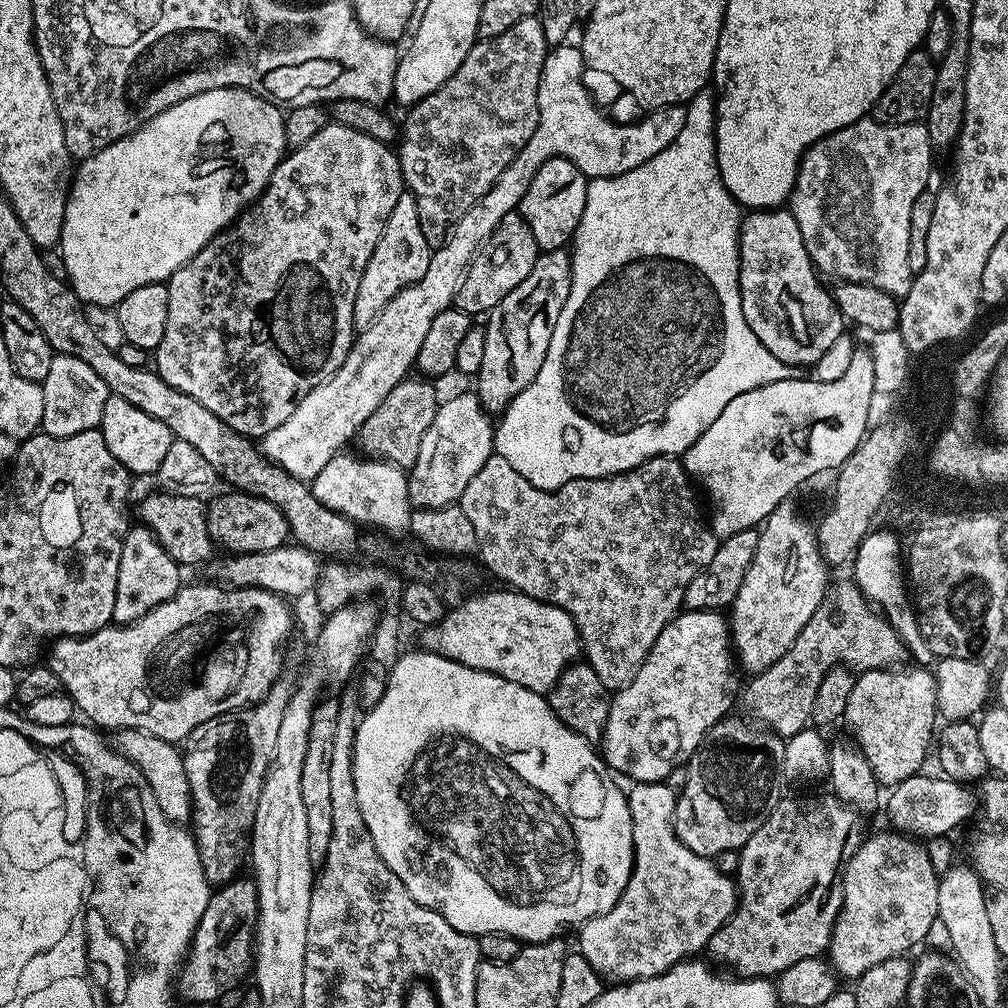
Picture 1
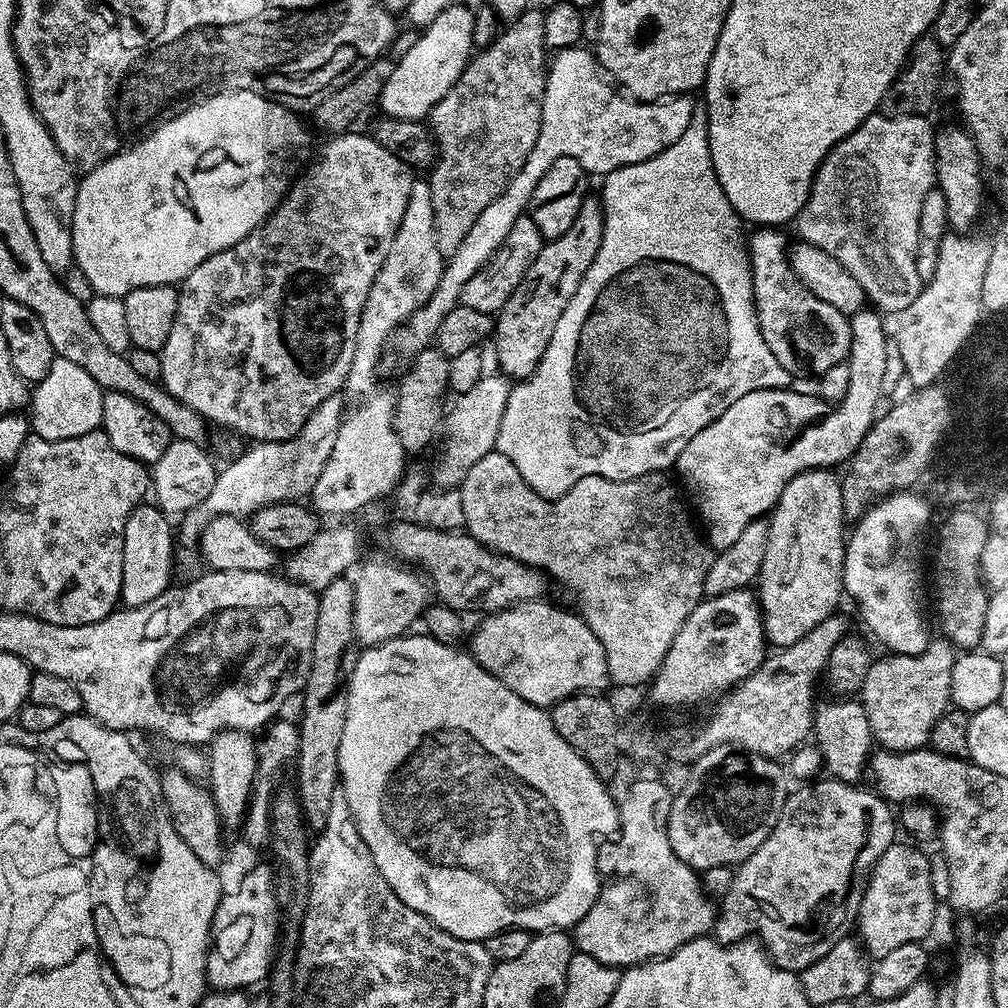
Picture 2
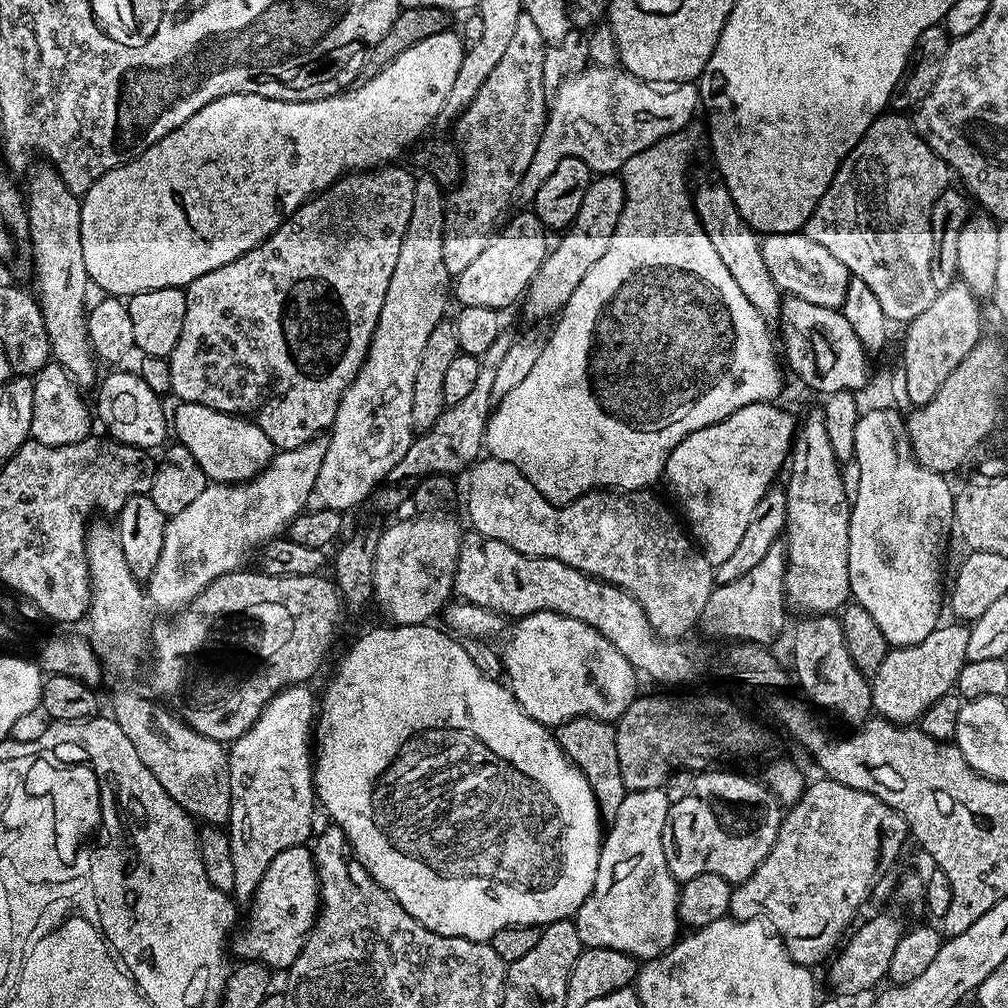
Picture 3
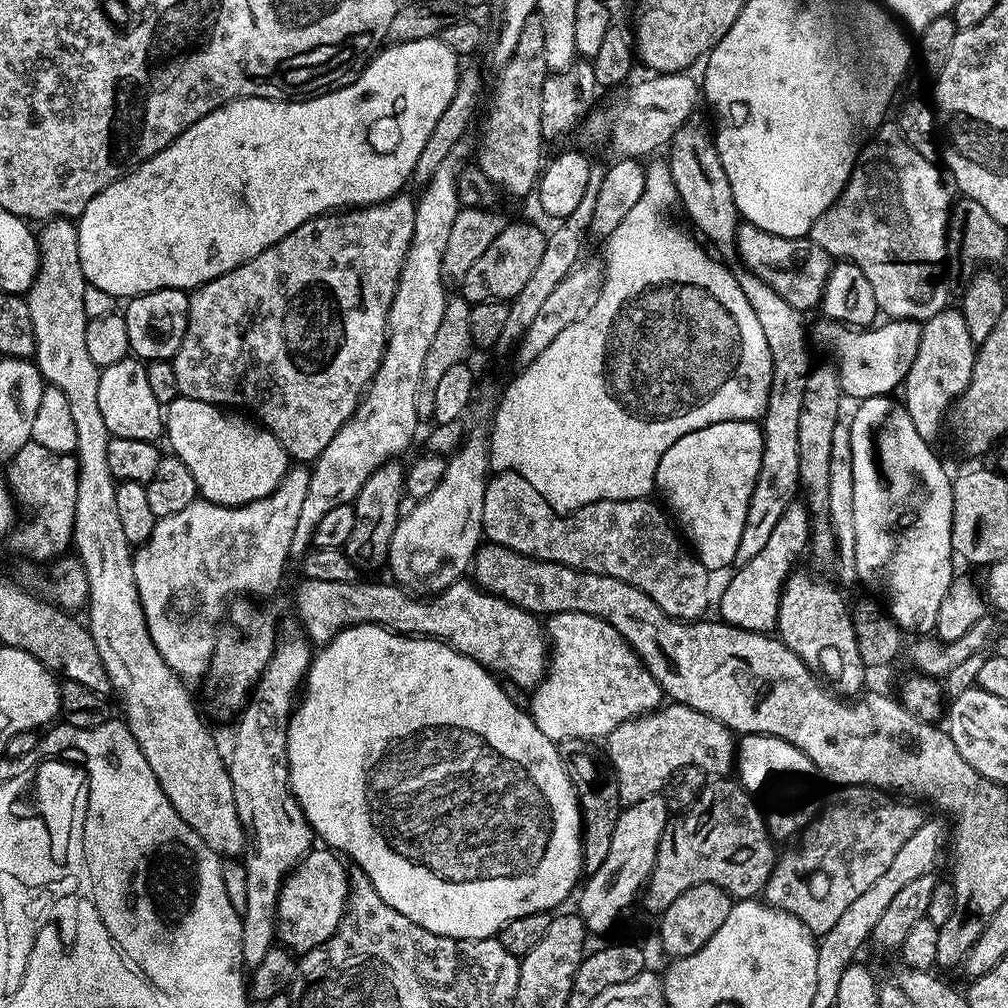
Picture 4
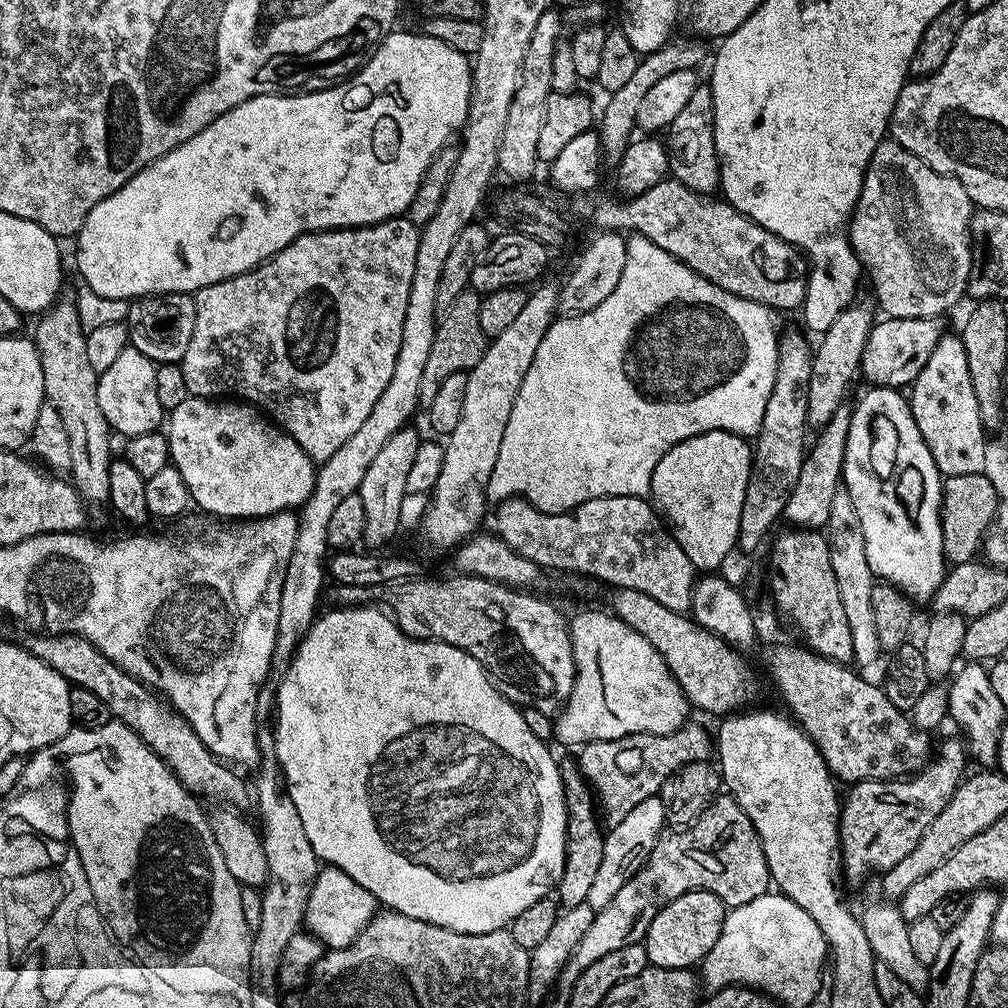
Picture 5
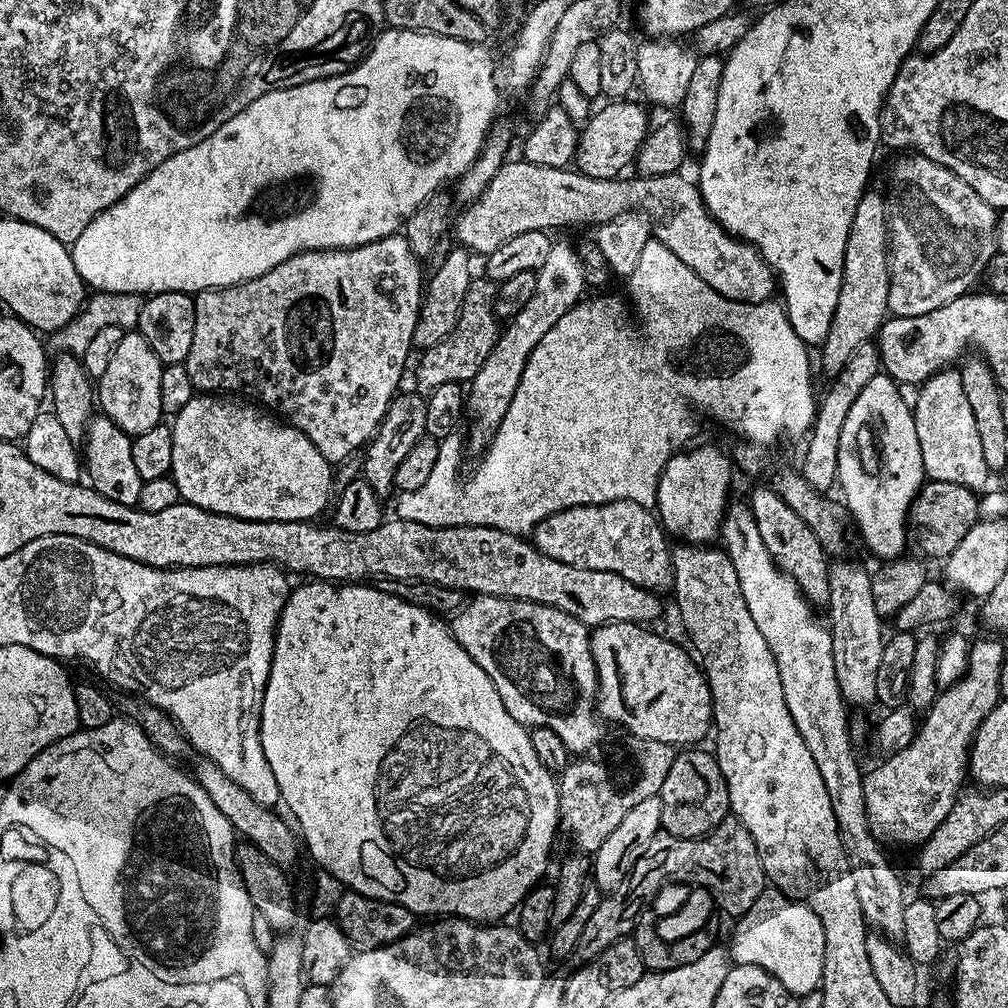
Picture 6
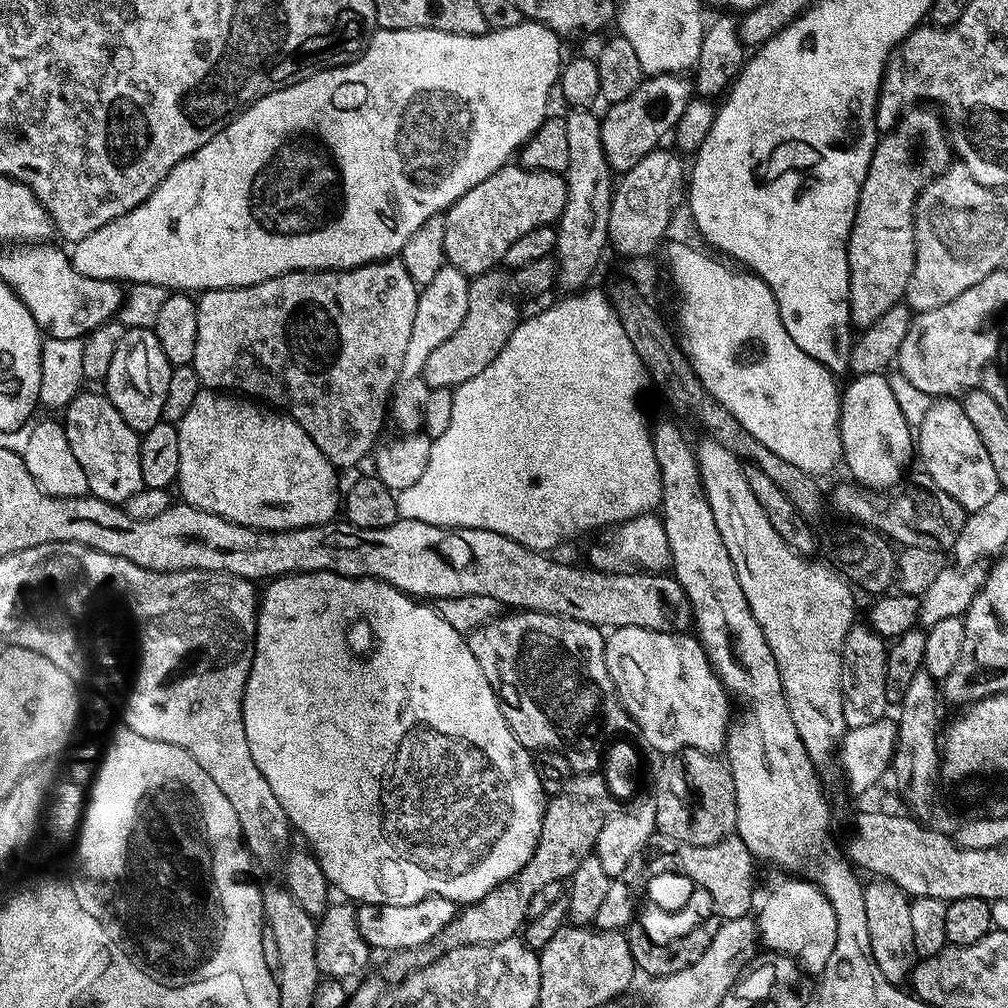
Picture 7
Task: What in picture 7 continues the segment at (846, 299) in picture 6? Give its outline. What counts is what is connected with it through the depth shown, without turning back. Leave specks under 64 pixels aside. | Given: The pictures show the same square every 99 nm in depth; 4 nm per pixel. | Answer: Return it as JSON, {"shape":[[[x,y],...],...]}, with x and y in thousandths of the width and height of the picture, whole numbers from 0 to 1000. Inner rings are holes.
{"shape":[[[925,105],[902,107],[883,130],[869,140],[869,148],[859,169],[859,181],[851,196],[845,227],[841,233],[841,307],[850,326],[862,325],[883,304],[894,301],[901,289],[909,255],[909,198],[928,175],[933,175],[945,162],[946,152],[940,141],[940,129],[934,112]]]}

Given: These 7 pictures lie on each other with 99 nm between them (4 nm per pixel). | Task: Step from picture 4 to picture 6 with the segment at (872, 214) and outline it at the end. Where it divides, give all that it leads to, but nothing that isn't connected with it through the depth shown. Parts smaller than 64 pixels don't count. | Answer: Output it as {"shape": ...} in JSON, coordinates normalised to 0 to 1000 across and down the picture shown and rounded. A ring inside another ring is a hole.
{"shape":[[[897,153],[881,175],[881,237],[883,239],[883,296],[885,313],[923,312],[946,296],[963,291],[968,277],[977,273],[988,250],[989,207],[975,198],[950,173],[912,153]]]}

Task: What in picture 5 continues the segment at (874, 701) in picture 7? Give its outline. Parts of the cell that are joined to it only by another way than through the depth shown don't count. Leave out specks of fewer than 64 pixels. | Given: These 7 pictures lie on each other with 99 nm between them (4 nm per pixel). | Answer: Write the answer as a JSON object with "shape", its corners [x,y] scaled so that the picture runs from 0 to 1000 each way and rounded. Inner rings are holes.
{"shape":[[[836,482],[825,495],[819,531],[823,542],[823,559],[827,565],[827,574],[831,577],[831,590],[835,593],[835,602],[843,621],[843,634],[847,639],[845,654],[850,660],[865,659],[875,651],[871,629],[867,626],[867,603],[863,597],[867,572],[863,565],[863,558],[859,558],[859,533],[855,530],[855,518],[851,514],[851,506],[847,506],[847,498],[840,484]]]}

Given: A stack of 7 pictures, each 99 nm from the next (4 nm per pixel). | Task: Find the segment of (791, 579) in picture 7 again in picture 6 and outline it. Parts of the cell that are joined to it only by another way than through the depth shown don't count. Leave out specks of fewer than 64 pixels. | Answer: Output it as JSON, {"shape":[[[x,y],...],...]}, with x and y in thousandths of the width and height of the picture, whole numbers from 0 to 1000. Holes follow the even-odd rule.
{"shape":[[[723,499],[716,521],[716,543],[722,549],[724,558],[728,558],[728,565],[732,569],[732,577],[736,581],[736,593],[740,593],[744,613],[748,613],[756,633],[760,633],[760,641],[764,641],[768,649],[768,657],[772,657],[772,669],[776,673],[776,688],[780,692],[780,704],[784,704],[784,712],[788,712],[788,720],[792,720],[796,736],[800,736],[805,750],[808,751],[808,757],[812,759],[812,765],[815,767],[815,776],[819,776],[819,784],[823,787],[823,800],[827,800],[827,812],[831,815],[831,827],[835,831],[835,839],[839,843],[839,851],[847,867],[851,895],[855,895],[857,913],[862,922],[868,923],[878,933],[896,934],[895,922],[899,908],[897,877],[893,874],[892,867],[881,858],[881,849],[877,846],[880,844],[863,823],[859,808],[857,766],[847,748],[843,709],[841,710],[840,704],[837,703],[839,695],[833,688],[827,665],[827,645],[822,620],[810,612],[811,604],[803,599],[790,576],[785,575],[768,558],[764,546],[760,544],[760,538],[756,538],[756,530],[752,530],[752,518],[748,516],[748,510],[741,499]]]}

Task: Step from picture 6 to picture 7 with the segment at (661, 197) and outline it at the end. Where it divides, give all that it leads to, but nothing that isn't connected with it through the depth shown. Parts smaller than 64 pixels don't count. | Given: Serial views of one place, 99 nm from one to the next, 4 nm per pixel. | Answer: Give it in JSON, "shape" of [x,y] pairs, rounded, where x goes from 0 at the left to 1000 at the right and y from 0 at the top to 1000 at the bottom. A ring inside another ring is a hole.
{"shape":[[[505,161],[499,167],[495,167],[490,173],[486,173],[486,177],[482,177],[478,181],[474,181],[474,185],[470,185],[466,188],[462,188],[462,192],[458,192],[458,196],[454,196],[439,211],[442,220],[442,259],[449,262],[454,268],[458,268],[464,275],[477,274],[479,270],[489,269],[499,259],[502,248],[506,248],[506,244],[510,244],[510,240],[514,240],[514,236],[518,236],[518,232],[522,232],[526,228],[530,228],[539,222],[551,223],[555,219],[558,208],[563,199],[563,180],[559,174],[550,171],[531,171],[530,169],[522,169],[516,166],[515,162]]]}

